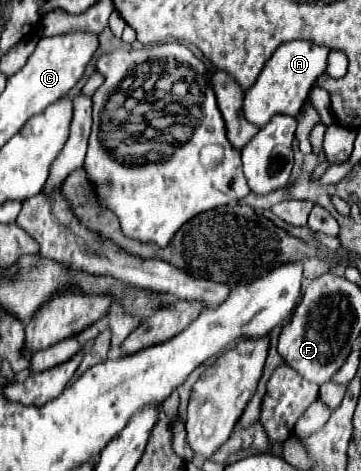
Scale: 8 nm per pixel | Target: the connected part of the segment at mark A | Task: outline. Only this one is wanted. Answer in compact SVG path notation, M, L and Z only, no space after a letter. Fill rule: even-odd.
M290 40L280 44L270 60L264 64L254 86L248 88L244 94L244 118L256 128L264 128L274 114L288 114L296 118L316 78L326 72L328 52L328 48L316 46L308 40Z

